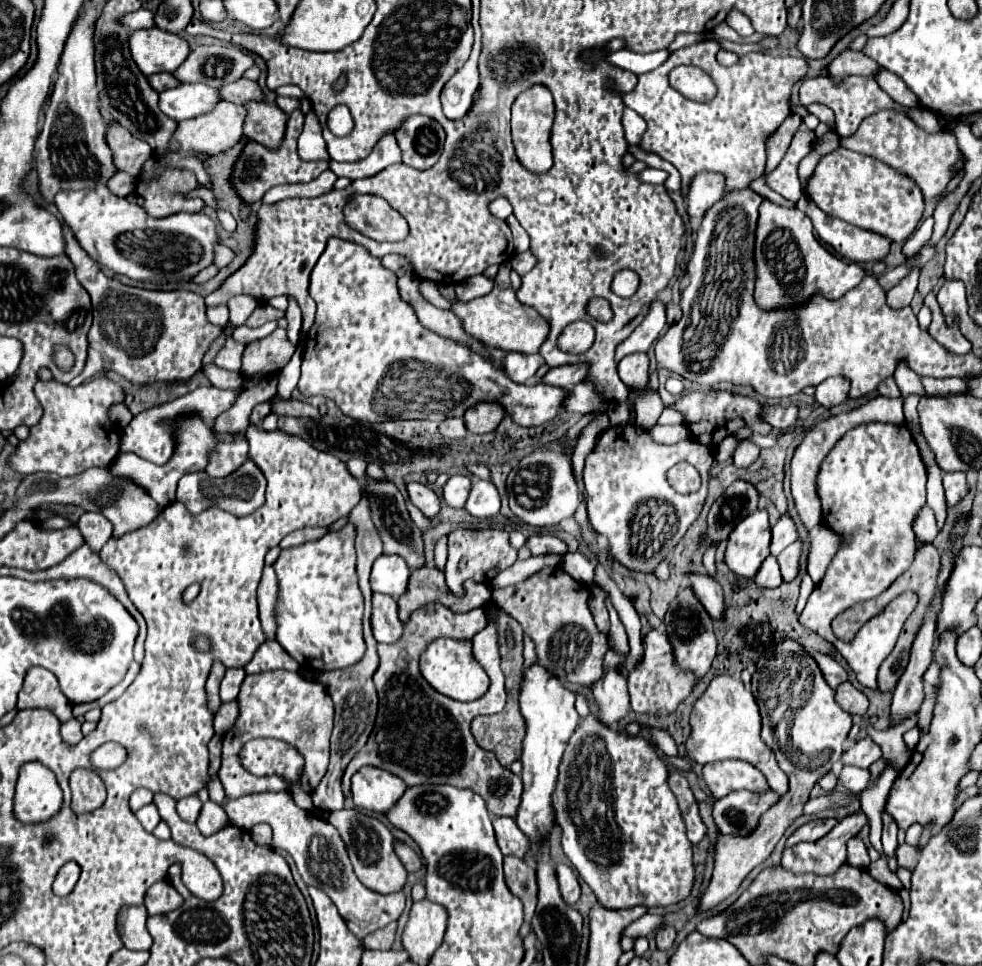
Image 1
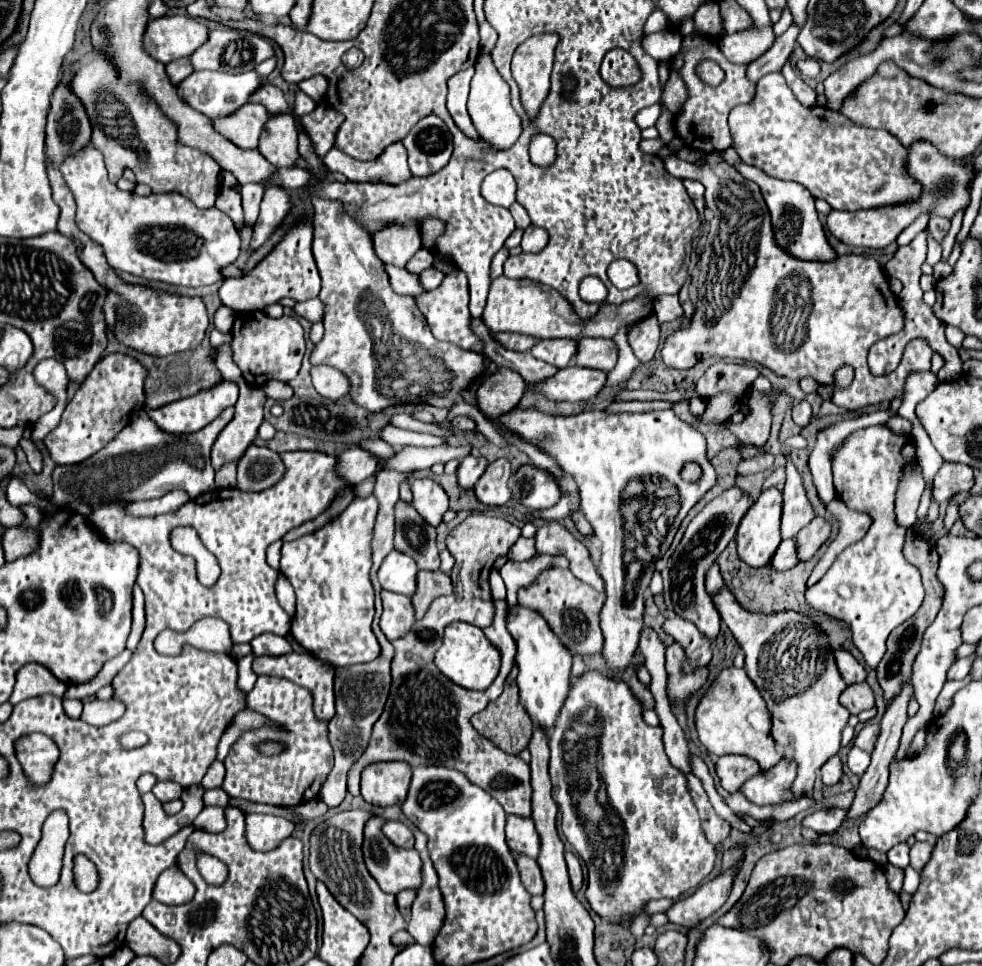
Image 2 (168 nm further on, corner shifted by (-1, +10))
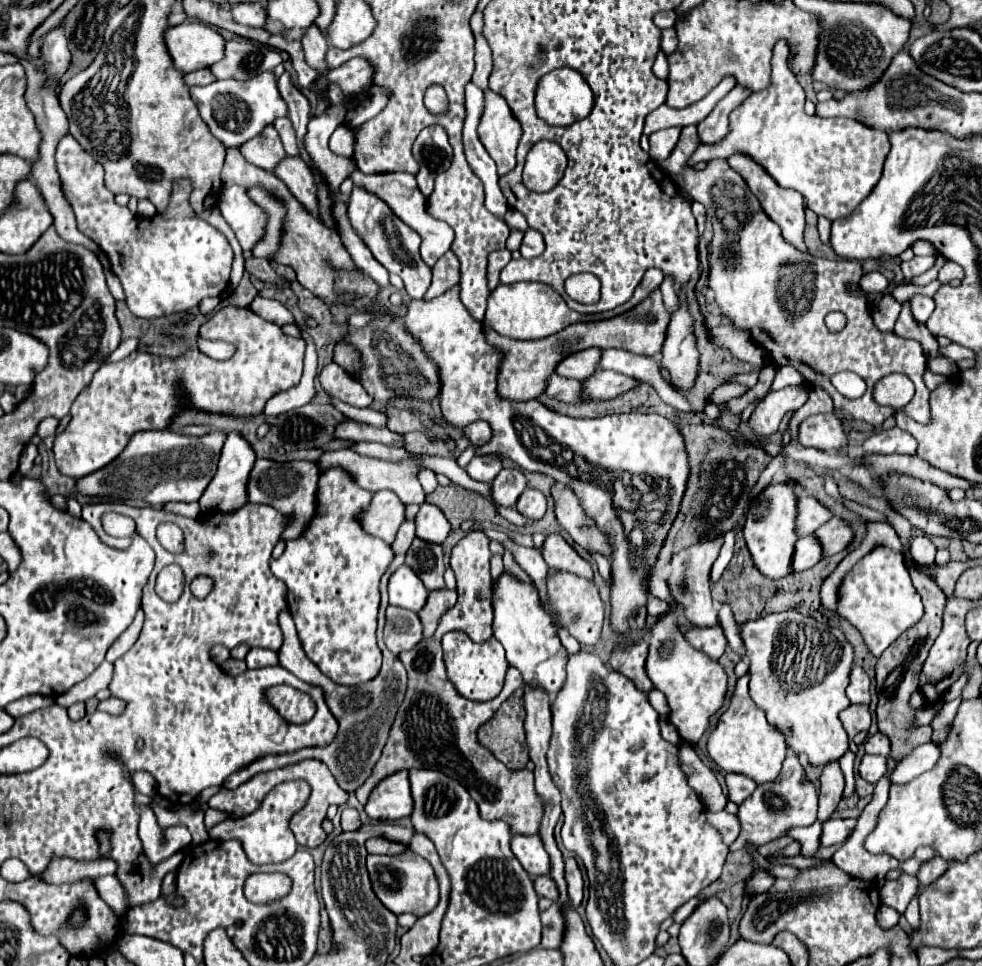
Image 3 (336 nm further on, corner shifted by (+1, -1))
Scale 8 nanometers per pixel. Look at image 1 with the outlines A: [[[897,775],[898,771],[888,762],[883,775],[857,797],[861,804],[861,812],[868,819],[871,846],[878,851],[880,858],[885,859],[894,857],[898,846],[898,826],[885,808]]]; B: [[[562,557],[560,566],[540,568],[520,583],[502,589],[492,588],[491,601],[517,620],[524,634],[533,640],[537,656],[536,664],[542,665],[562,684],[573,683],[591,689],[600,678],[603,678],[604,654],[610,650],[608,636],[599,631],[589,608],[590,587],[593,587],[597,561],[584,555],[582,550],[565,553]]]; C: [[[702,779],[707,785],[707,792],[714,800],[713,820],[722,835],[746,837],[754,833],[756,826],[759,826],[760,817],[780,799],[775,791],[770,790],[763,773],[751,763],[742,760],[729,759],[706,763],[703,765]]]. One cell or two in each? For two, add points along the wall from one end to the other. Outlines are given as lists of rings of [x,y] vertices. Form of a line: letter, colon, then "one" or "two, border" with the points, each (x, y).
A: two, border (884, 807), (881, 812), (881, 850), (885, 857)
B: two, border (561, 565), (574, 578), (589, 587)
C: two, border (769, 790), (764, 792), (745, 789), (733, 790), (725, 796), (714, 800)

